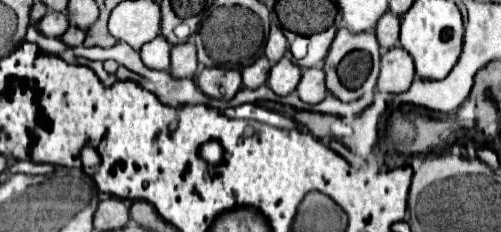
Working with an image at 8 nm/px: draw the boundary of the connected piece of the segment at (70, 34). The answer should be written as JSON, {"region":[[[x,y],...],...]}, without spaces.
{"region":[[[69,26],[67,32],[61,36],[63,44],[69,44],[69,48],[75,48],[75,46],[81,46],[83,40],[85,40],[85,32],[75,28],[75,26]]]}

